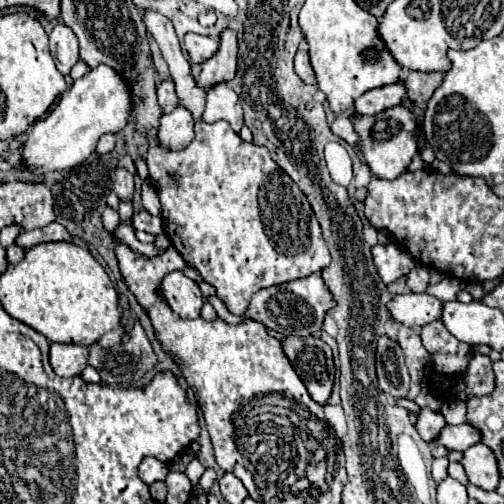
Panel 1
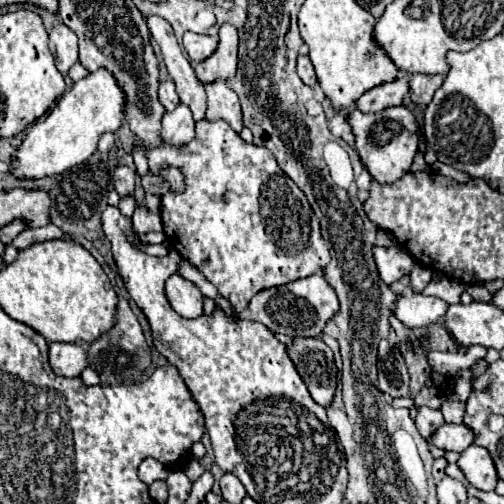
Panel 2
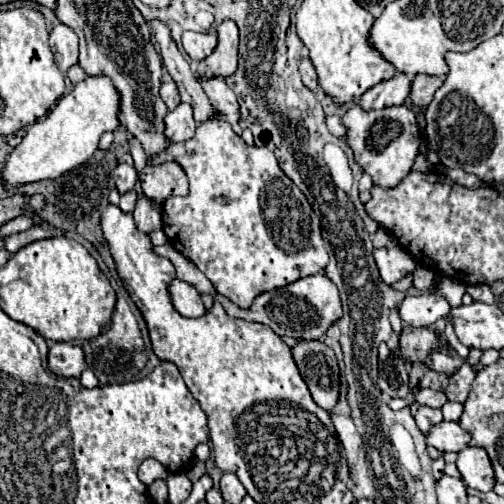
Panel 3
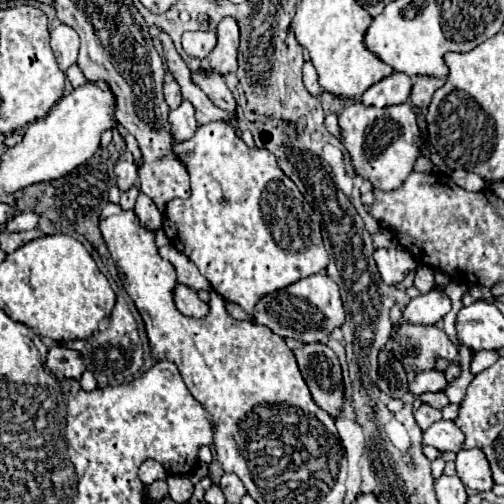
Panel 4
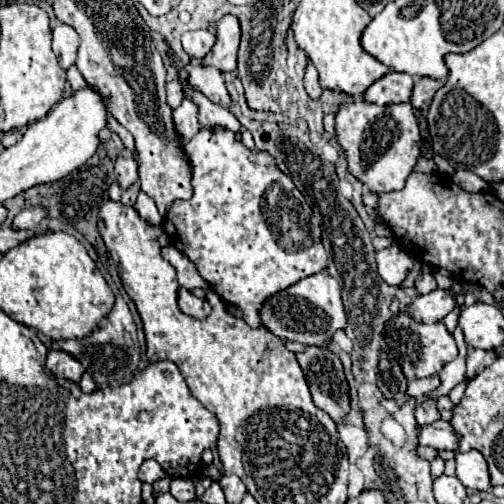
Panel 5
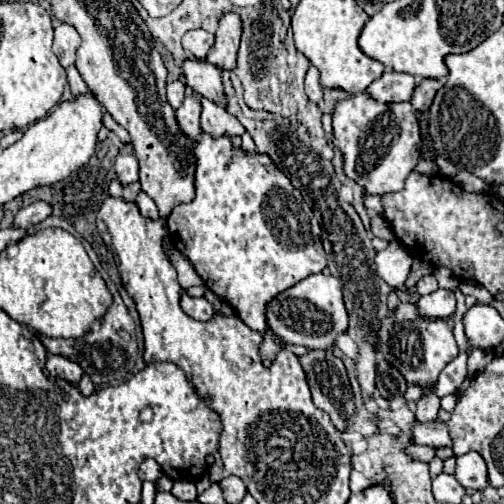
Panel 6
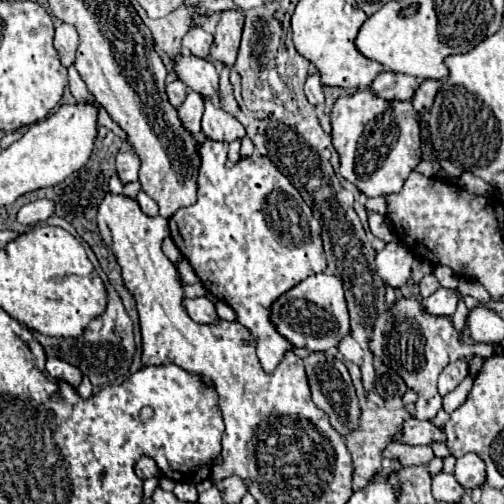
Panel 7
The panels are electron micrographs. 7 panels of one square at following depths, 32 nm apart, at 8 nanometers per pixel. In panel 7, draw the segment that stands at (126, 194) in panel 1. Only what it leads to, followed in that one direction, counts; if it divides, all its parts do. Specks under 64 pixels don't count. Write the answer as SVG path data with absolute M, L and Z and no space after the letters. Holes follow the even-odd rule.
M124 150L116 154L116 172L124 184L138 180L138 170L140 170L140 158L134 150Z

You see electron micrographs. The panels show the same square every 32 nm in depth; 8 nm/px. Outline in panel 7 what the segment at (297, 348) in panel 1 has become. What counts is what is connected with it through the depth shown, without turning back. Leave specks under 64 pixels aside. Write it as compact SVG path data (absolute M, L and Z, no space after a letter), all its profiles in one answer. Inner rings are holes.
M312 352L308 358L304 358L304 366L306 366L306 374L308 374L308 384L312 390L312 400L318 408L322 408L330 416L330 426L344 438L348 434L352 434L354 430L358 430L360 428L358 396L356 396L352 378L350 378L344 362L326 352Z

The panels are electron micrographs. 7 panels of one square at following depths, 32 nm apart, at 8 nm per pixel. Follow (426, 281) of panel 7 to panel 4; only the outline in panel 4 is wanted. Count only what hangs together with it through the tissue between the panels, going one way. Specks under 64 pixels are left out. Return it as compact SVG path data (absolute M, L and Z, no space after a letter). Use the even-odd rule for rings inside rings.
M420 266L418 272L416 272L416 278L414 278L414 286L420 294L426 294L430 290L436 288L436 282L434 282L434 270L428 268L428 266Z

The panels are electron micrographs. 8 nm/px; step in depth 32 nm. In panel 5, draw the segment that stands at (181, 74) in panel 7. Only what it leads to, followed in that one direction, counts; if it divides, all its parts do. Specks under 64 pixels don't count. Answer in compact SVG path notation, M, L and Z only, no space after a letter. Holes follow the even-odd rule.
M186 64L184 66L186 72L188 72L188 84L192 88L196 88L198 92L202 92L206 98L210 98L214 104L220 104L224 108L230 106L230 96L228 96L228 90L224 86L224 78L222 78L222 72L212 68L212 66L206 66L206 64Z

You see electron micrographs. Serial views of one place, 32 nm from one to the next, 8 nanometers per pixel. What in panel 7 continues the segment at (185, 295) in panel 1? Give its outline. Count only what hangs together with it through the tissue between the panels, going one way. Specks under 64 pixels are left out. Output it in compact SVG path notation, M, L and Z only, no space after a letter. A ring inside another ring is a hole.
M200 296L200 298L194 298L194 300L186 298L184 306L186 306L190 318L198 324L216 324L218 322L216 308L214 308L212 300L206 298L206 296Z

